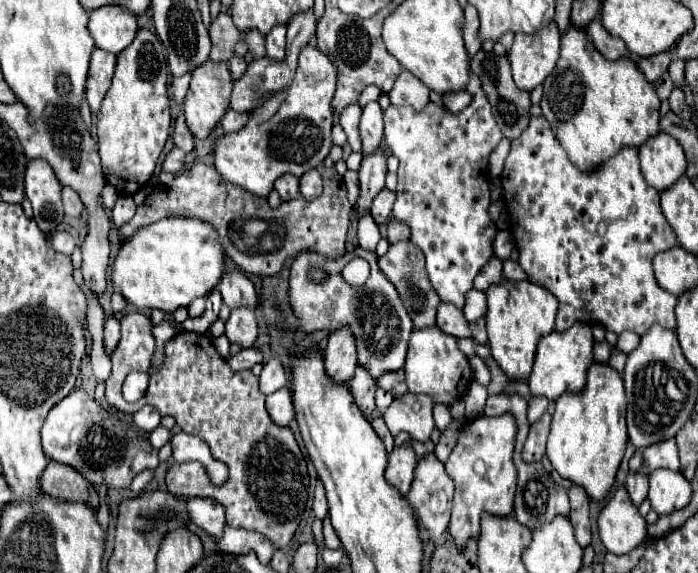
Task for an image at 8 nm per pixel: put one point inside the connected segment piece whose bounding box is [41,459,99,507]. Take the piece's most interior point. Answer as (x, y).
(58, 479)

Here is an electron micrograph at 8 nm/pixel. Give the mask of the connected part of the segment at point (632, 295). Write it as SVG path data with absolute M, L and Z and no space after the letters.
M531 117L529 127L521 133L521 137L511 141L511 153L505 161L503 167L503 197L505 203L509 207L509 223L511 223L511 233L515 239L515 245L519 249L519 265L523 267L523 271L527 273L529 281L535 281L543 287L547 287L557 299L559 299L559 311L557 311L557 319L555 319L555 329L557 331L567 331L573 323L577 321L587 321L587 323L601 323L605 325L609 331L615 333L623 333L623 331L635 331L639 335L643 335L653 323L659 323L665 329L675 329L675 305L677 305L677 297L669 295L665 289L661 289L653 277L653 269L651 269L651 259L653 255L657 255L659 251L667 251L671 247L677 245L677 235L671 229L671 225L665 221L661 207L659 207L659 193L649 187L649 183L645 183L645 177L641 175L641 167L639 167L639 157L637 157L637 149L635 147L623 147L619 153L615 153L613 157L609 157L605 163L601 163L601 167L595 167L593 171L585 171L581 173L567 157L565 149L561 147L561 143L557 141L555 133L551 131L547 119L541 117Z

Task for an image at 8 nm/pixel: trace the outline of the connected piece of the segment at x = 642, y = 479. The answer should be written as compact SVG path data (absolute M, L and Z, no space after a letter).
M643 471L637 473L629 473L627 475L627 483L625 483L631 501L639 507L645 499L647 499L647 475Z

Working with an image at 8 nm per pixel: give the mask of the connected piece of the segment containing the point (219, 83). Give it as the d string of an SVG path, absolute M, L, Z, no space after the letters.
M207 61L193 71L189 91L187 91L187 97L185 97L185 103L183 103L183 113L185 113L187 127L195 137L205 139L213 131L213 127L217 125L217 121L223 117L223 113L229 107L231 87L233 87L233 77L231 77L227 63L223 63L223 61L221 63Z

